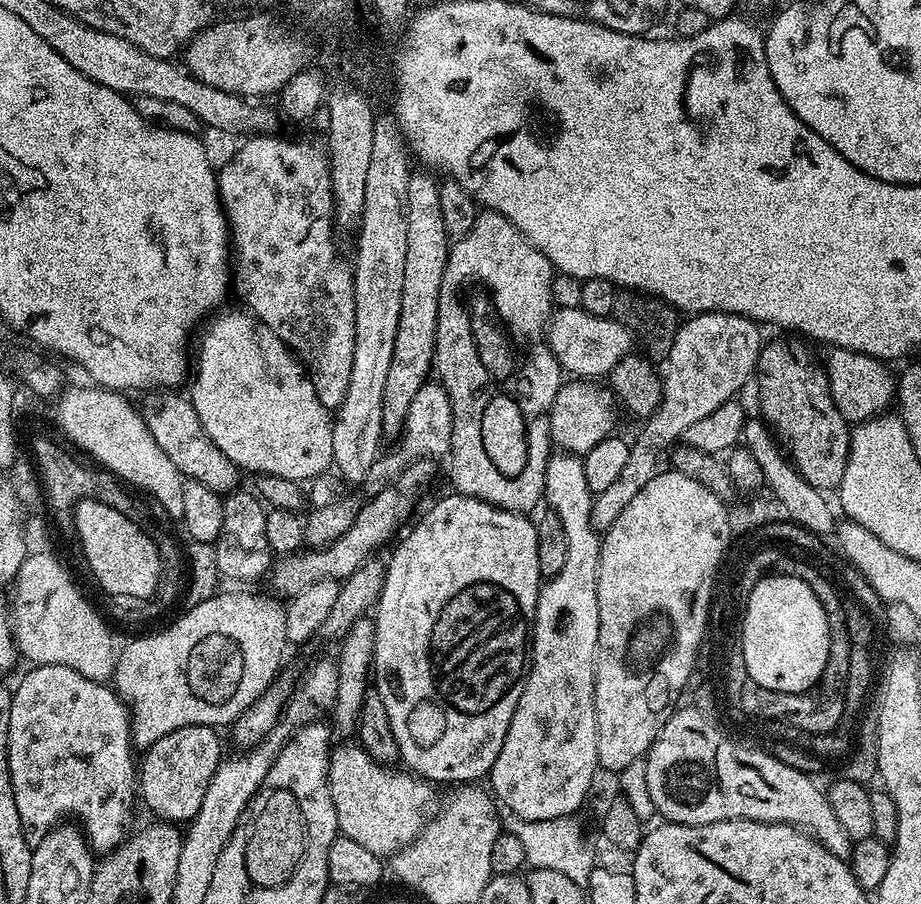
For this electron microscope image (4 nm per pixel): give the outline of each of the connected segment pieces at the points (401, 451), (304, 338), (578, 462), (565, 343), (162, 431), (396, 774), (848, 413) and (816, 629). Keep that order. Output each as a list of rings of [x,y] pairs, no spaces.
[[[426,382],[418,390],[418,394],[414,394],[414,402],[410,402],[410,410],[404,419],[404,430],[398,437],[400,445],[393,452],[385,451],[377,456],[370,470],[360,481],[364,497],[377,496],[386,486],[393,484],[404,469],[409,468],[416,460],[437,458],[436,456],[447,457],[452,451],[453,430],[454,414],[447,390],[439,382]]]
[[[256,134],[248,140],[236,153],[232,160],[228,160],[218,172],[220,185],[220,203],[224,205],[224,215],[228,218],[230,229],[230,244],[234,249],[234,280],[240,283],[240,292],[244,295],[247,311],[257,316],[263,324],[270,326],[278,338],[292,349],[297,360],[304,365],[304,371],[308,373],[310,382],[322,402],[329,410],[339,408],[350,382],[352,363],[354,362],[354,344],[356,342],[356,330],[354,314],[356,307],[352,304],[352,285],[336,280],[336,240],[332,237],[334,229],[334,207],[332,200],[331,178],[329,176],[329,153],[323,147],[311,144],[308,140],[287,140],[279,134]]]
[[[557,451],[555,454],[549,455],[546,478],[544,479],[543,499],[546,501],[547,507],[553,508],[558,514],[558,518],[562,518],[562,526],[566,530],[566,566],[562,566],[562,570],[558,570],[556,576],[545,579],[541,583],[530,633],[530,675],[524,681],[522,700],[518,702],[516,707],[516,716],[510,718],[508,738],[505,740],[490,773],[490,781],[492,780],[490,788],[494,793],[495,799],[501,805],[508,804],[509,809],[507,811],[511,815],[518,818],[526,818],[527,820],[549,820],[550,818],[562,818],[563,816],[579,813],[579,808],[583,806],[584,799],[587,798],[588,791],[592,788],[592,779],[595,778],[596,772],[598,773],[598,722],[596,721],[596,707],[594,706],[594,682],[596,681],[596,651],[598,650],[598,578],[596,577],[596,571],[600,561],[600,541],[602,536],[592,527],[594,493],[586,486],[586,470],[581,457],[563,451]]]
[[[581,307],[556,308],[548,320],[546,339],[561,369],[572,378],[607,377],[612,367],[633,351],[634,345],[633,333],[623,328],[618,321],[606,316],[595,316]]]
[[[152,390],[142,403],[142,415],[150,434],[154,436],[154,442],[162,446],[166,458],[178,466],[178,470],[185,478],[194,482],[202,482],[210,490],[221,494],[235,492],[241,487],[241,469],[237,468],[218,446],[204,432],[202,422],[194,410],[191,399],[187,395],[179,396],[176,390]]]
[[[337,743],[332,749],[331,756],[328,757],[328,785],[334,802],[334,810],[338,814],[340,835],[354,838],[354,842],[366,846],[366,850],[370,850],[370,854],[381,858],[391,858],[401,848],[414,843],[425,824],[436,815],[438,796],[436,800],[435,790],[437,791],[437,789],[429,781],[411,771],[399,772],[401,770],[399,767],[374,762],[374,758],[370,758],[370,754],[366,754],[366,750],[361,748],[359,743],[340,743],[344,744]]]
[[[832,348],[829,356],[822,360],[822,367],[828,376],[828,385],[838,406],[838,414],[848,421],[849,425],[863,424],[876,416],[883,416],[893,407],[898,396],[898,380],[887,363],[873,356],[867,356],[854,350]]]
[[[779,575],[764,576],[757,582],[753,590],[750,591],[748,604],[745,606],[743,624],[741,626],[741,646],[744,651],[743,671],[747,679],[755,684],[757,688],[774,690],[775,692],[806,692],[809,688],[814,687],[820,680],[823,667],[826,666],[827,655],[830,654],[830,628],[826,622],[826,611],[822,610],[822,605],[818,598],[814,596],[814,591],[804,581],[799,581],[796,577],[786,577]]]

